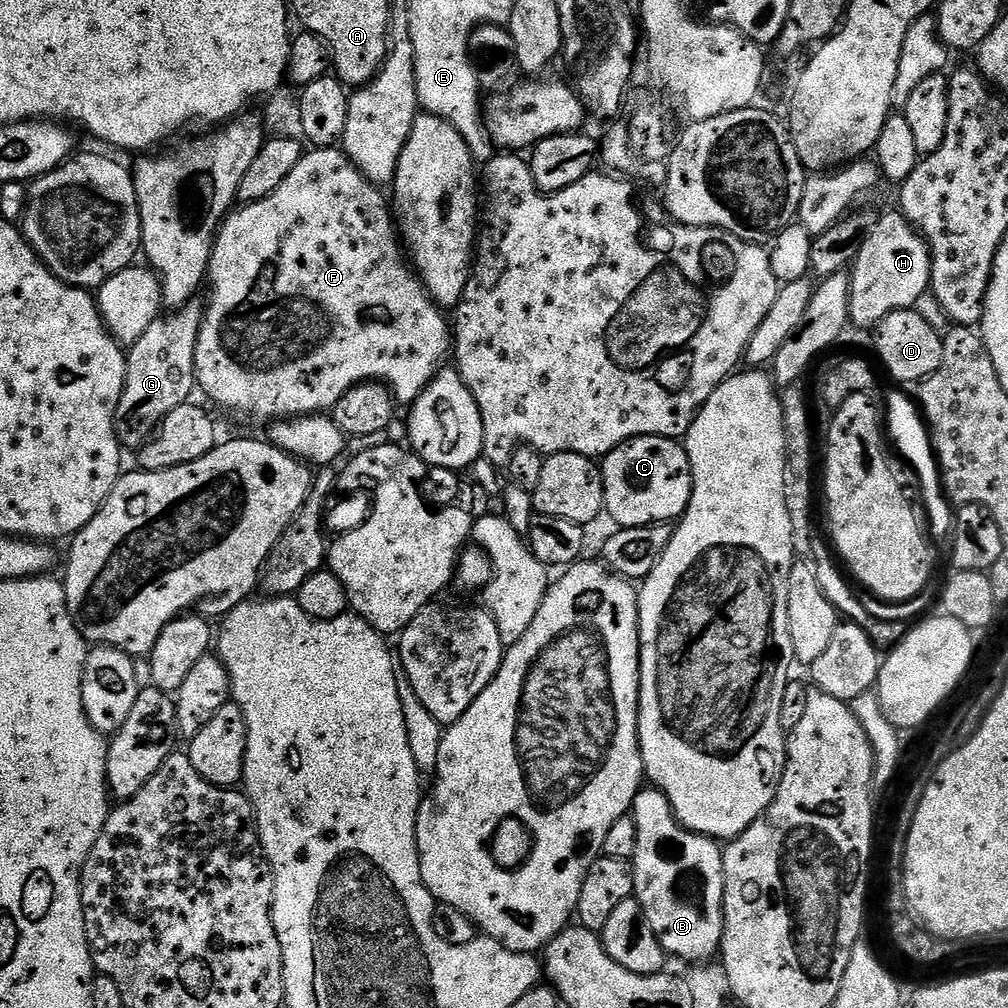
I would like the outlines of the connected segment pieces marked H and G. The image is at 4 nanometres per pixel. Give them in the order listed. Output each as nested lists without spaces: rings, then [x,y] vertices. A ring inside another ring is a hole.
[[[893,210],[883,216],[877,215],[876,225],[866,234],[866,242],[858,250],[855,260],[850,265],[850,279],[852,281],[852,297],[848,319],[860,328],[875,329],[876,325],[895,312],[906,312],[915,309],[918,298],[929,295],[932,283],[932,252],[923,236],[909,224],[904,213]]]
[[[194,299],[161,315],[146,329],[146,334],[127,349],[126,382],[114,418],[116,436],[125,449],[139,450],[152,439],[152,433],[160,427],[170,410],[193,399],[192,388],[194,392],[197,387],[196,347],[204,310],[205,305]]]

